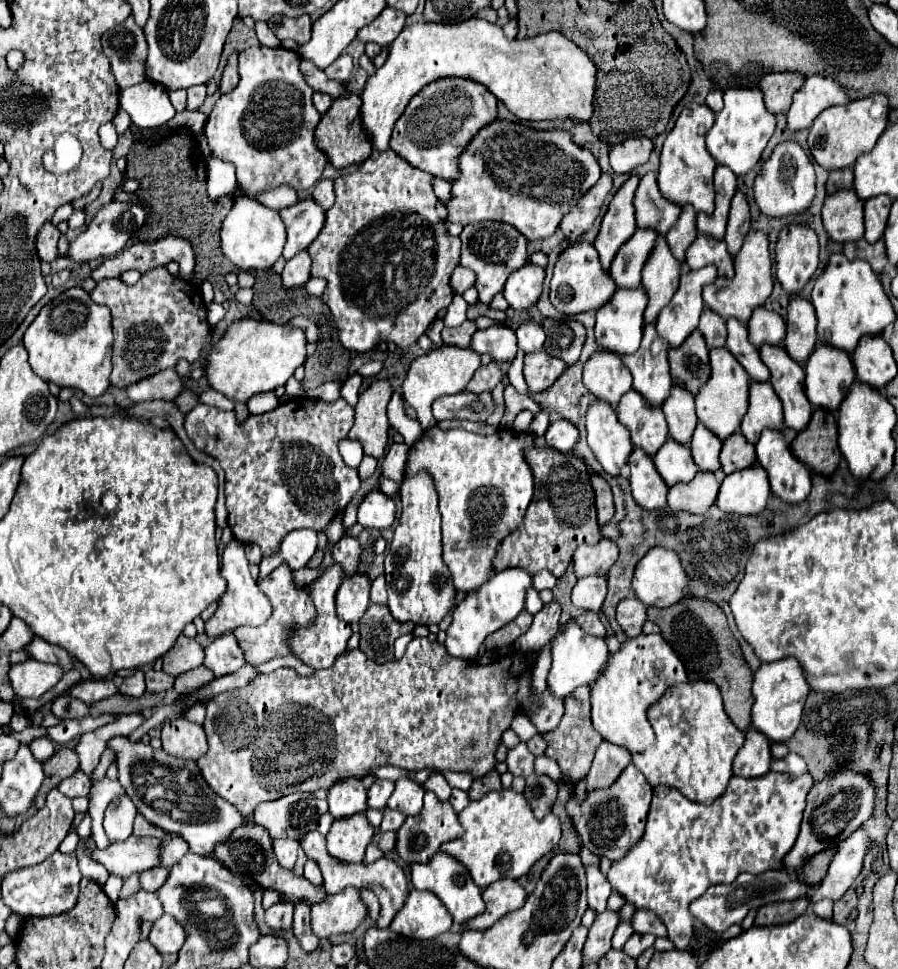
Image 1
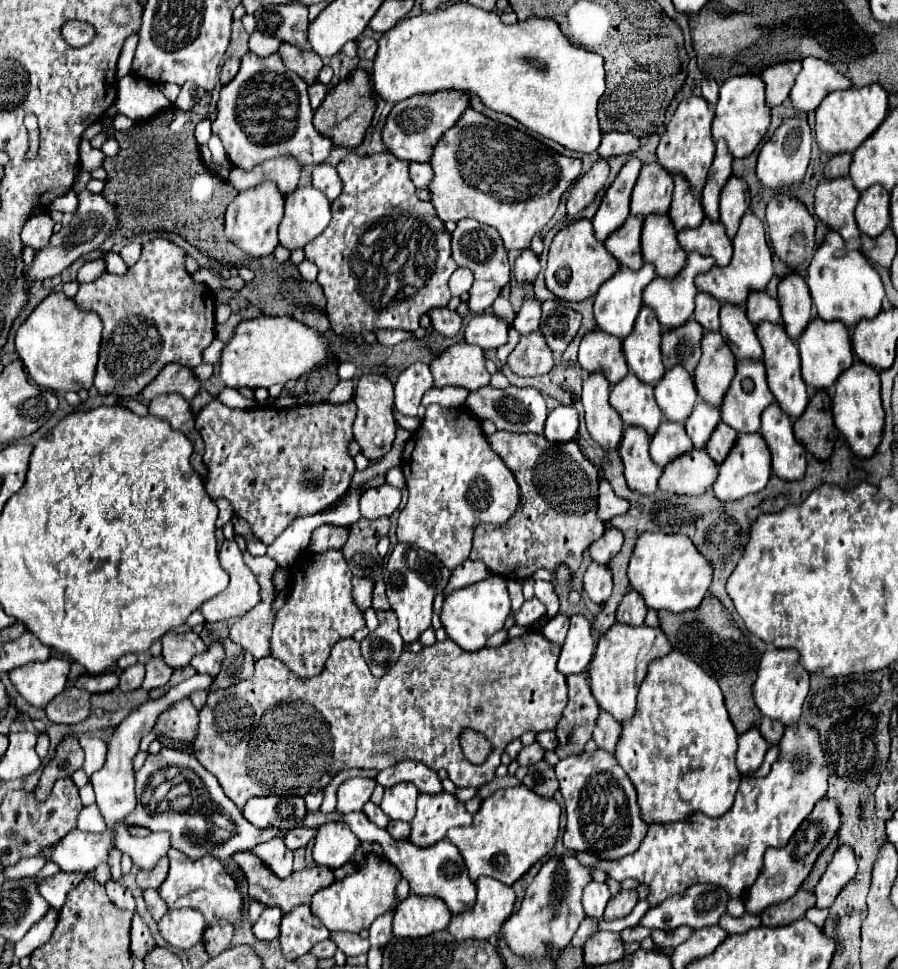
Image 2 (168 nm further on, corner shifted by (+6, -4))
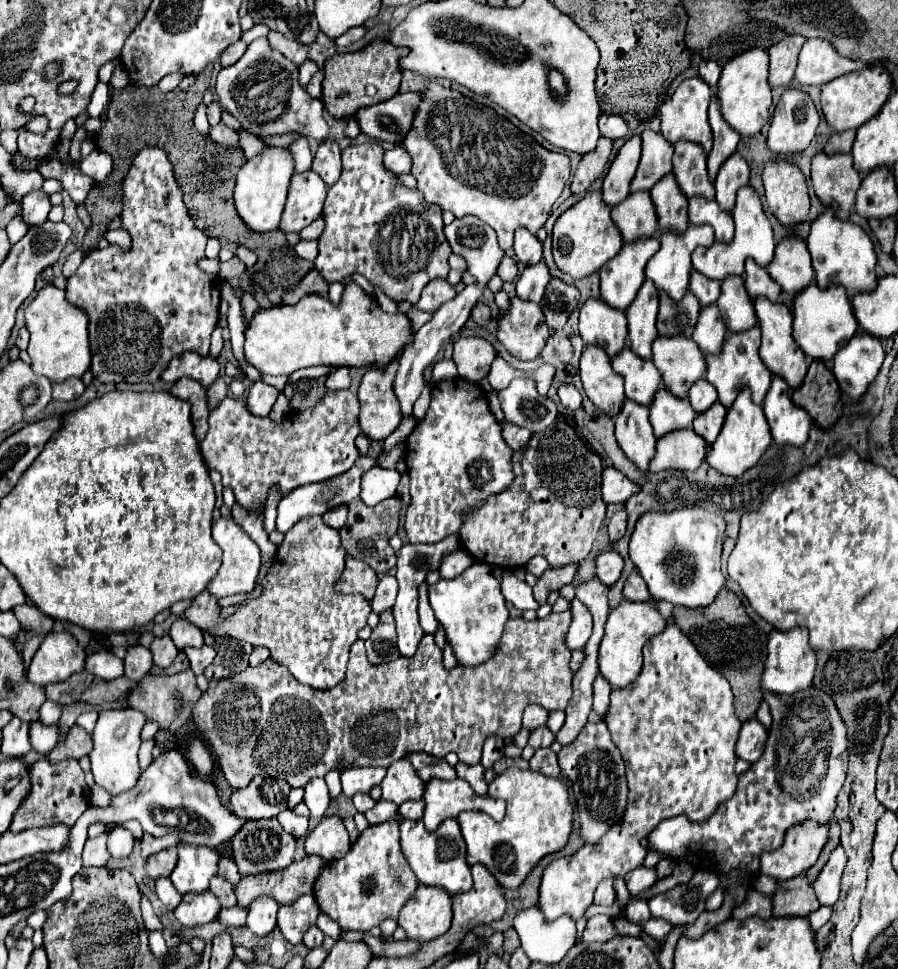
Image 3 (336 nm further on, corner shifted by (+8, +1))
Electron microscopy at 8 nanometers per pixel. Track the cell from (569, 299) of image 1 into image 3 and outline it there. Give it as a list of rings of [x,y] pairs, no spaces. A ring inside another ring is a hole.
[[[601,192],[587,194],[567,212],[563,212],[553,226],[553,260],[563,274],[569,274],[573,280],[587,278],[601,270],[617,252],[621,252],[623,240],[617,232],[609,208],[601,202]]]

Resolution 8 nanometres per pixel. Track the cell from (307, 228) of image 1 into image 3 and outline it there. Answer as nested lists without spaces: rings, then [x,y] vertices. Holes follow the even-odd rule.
[[[315,172],[293,174],[287,194],[287,204],[281,216],[279,230],[285,234],[301,232],[323,212],[327,184]]]

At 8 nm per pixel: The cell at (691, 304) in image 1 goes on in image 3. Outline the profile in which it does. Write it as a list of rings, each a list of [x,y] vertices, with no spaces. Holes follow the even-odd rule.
[[[689,226],[687,232],[683,232],[681,236],[675,236],[673,232],[667,232],[665,236],[661,236],[661,248],[659,252],[649,260],[647,268],[645,268],[645,276],[647,280],[651,280],[655,284],[655,288],[663,290],[673,302],[679,302],[689,288],[689,274],[691,274],[691,252],[697,246],[713,246],[715,236],[713,230],[709,230],[709,226]]]

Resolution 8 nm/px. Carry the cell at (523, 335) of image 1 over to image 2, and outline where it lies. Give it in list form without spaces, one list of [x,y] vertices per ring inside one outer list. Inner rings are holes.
[[[533,295],[523,297],[523,305],[517,313],[517,319],[513,327],[523,335],[531,333],[531,329],[539,329],[539,319],[541,319],[541,301]]]

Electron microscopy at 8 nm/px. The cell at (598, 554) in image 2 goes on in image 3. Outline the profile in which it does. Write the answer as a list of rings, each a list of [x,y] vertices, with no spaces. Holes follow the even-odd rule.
[[[623,510],[615,512],[615,516],[609,522],[609,542],[615,542],[615,540],[619,540],[625,534],[625,524],[627,524],[625,512]]]

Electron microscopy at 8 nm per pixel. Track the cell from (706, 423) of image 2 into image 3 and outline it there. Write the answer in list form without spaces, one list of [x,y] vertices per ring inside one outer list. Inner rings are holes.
[[[703,378],[697,384],[693,384],[693,388],[689,390],[689,402],[691,402],[691,408],[695,408],[695,412],[701,414],[701,412],[705,412],[705,408],[711,408],[713,402],[717,402],[717,392]]]

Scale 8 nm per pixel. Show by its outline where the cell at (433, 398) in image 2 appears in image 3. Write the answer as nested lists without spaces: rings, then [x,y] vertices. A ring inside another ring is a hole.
[[[425,384],[421,396],[417,398],[417,402],[415,402],[415,406],[413,406],[413,414],[415,414],[417,420],[421,420],[421,416],[425,416],[427,408],[429,408],[429,398],[431,398],[431,386]]]

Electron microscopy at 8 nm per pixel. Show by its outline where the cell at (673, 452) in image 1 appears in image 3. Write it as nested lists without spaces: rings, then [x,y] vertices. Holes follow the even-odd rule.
[[[661,388],[651,404],[651,426],[655,432],[655,438],[661,438],[673,430],[683,430],[683,428],[691,428],[693,420],[695,420],[695,412],[689,404],[689,400],[677,400],[673,394],[665,392],[665,388]]]

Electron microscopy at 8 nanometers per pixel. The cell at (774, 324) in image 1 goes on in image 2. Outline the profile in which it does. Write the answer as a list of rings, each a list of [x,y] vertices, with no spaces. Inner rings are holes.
[[[765,291],[749,293],[745,309],[747,309],[747,317],[753,325],[759,325],[761,321],[771,321],[771,323],[781,321],[781,311],[779,311],[777,299],[769,297]]]

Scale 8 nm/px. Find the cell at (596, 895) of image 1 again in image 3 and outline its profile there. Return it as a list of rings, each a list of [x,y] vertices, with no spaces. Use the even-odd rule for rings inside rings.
[[[603,880],[597,890],[595,890],[595,900],[593,904],[595,906],[601,906],[601,908],[607,908],[611,906],[615,900],[615,890],[613,890],[613,880]]]

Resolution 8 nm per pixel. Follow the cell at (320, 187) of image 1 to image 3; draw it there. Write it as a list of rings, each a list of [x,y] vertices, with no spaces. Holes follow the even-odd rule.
[[[325,140],[319,146],[319,150],[313,158],[313,172],[317,172],[327,186],[331,186],[339,180],[339,176],[341,176],[341,150],[339,150],[337,142]]]

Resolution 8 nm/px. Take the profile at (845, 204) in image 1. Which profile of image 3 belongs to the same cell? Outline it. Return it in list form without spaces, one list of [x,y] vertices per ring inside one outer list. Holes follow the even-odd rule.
[[[819,152],[811,164],[811,182],[817,198],[831,208],[839,220],[849,220],[861,176],[853,168],[851,154],[825,156]]]

